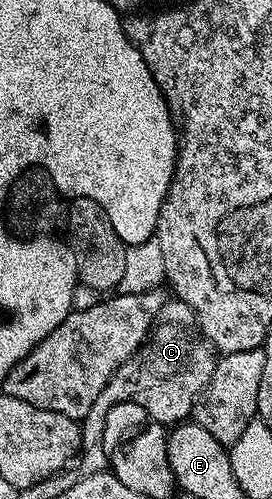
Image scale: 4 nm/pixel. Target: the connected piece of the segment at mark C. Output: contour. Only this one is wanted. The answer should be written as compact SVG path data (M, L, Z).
M168 300L164 304L164 308L160 308L160 312L150 328L150 335L143 342L142 347L124 364L120 364L116 368L116 372L108 380L104 392L100 392L100 396L96 396L96 404L92 404L88 416L81 419L82 449L76 462L76 466L82 469L80 471L81 477L87 478L93 474L104 474L110 470L110 454L104 448L104 424L112 407L121 402L135 402L143 406L147 414L160 423L181 423L193 415L194 405L198 403L203 388L212 380L215 361L216 351L202 337L202 330L198 327L198 321L192 308L188 308L188 304L177 300Z

